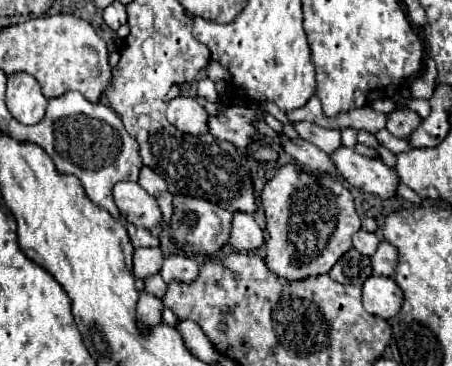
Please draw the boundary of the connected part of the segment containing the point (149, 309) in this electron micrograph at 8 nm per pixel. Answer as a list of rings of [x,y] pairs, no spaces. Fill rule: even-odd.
[[[145,289],[139,291],[139,301],[137,301],[137,321],[141,327],[153,327],[161,323],[161,313],[163,313],[163,301],[157,299],[155,295],[147,293]]]

